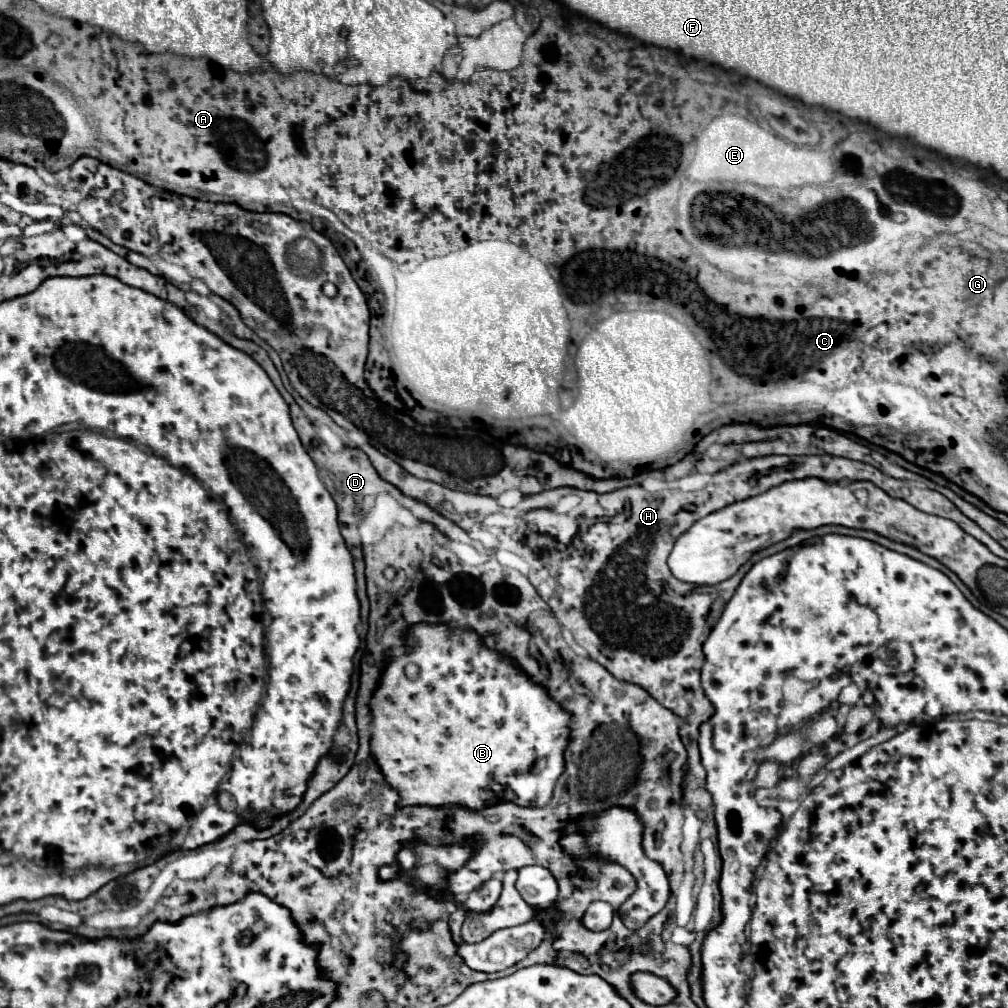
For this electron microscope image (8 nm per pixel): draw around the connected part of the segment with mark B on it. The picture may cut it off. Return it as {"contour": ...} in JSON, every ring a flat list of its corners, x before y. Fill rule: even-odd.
{"contour":[[412,626,410,630,410,650,392,656,378,690,374,692,370,700,370,716,372,716,372,756,376,758,384,778,400,792,400,806,432,806,450,805,455,799,462,799,462,804,478,810,486,802,492,802,492,796,486,792,488,784,492,784,492,790,500,800,510,800,518,806,530,806,530,808,542,808,550,802,553,796,553,788,562,774,564,758,562,752,568,746,568,714,560,710,560,706,546,694,542,686,532,684,508,658,500,658,496,652,482,646,482,642,472,632,462,630,448,630,448,626]]}

